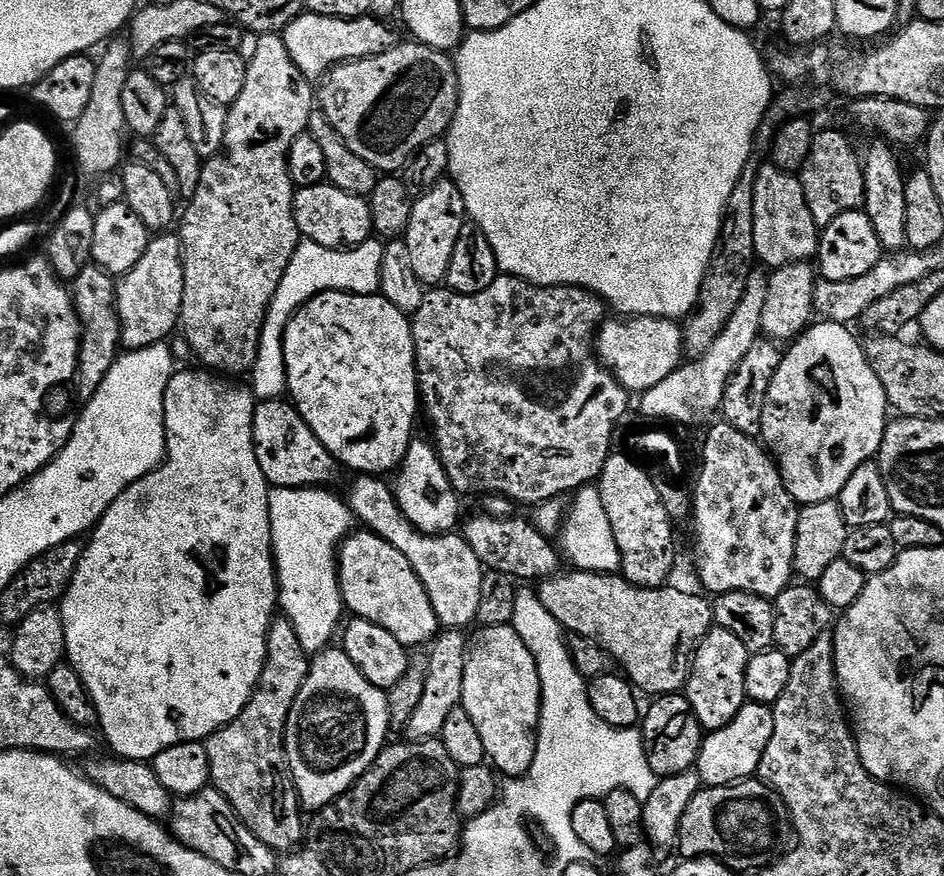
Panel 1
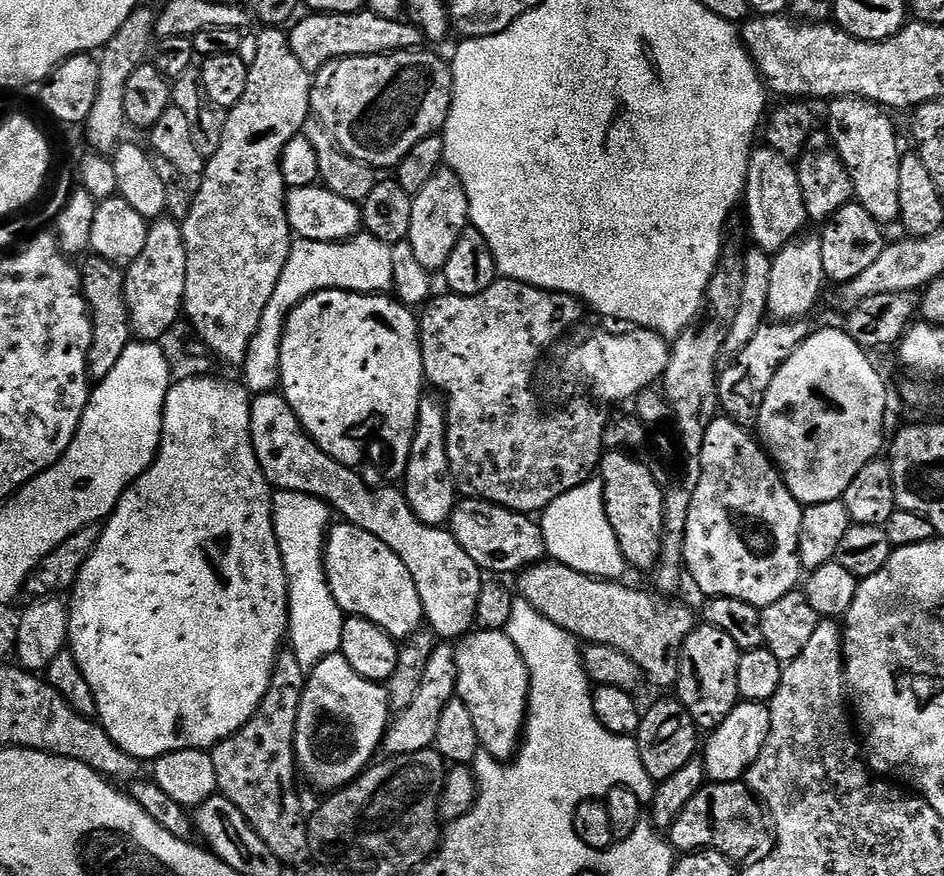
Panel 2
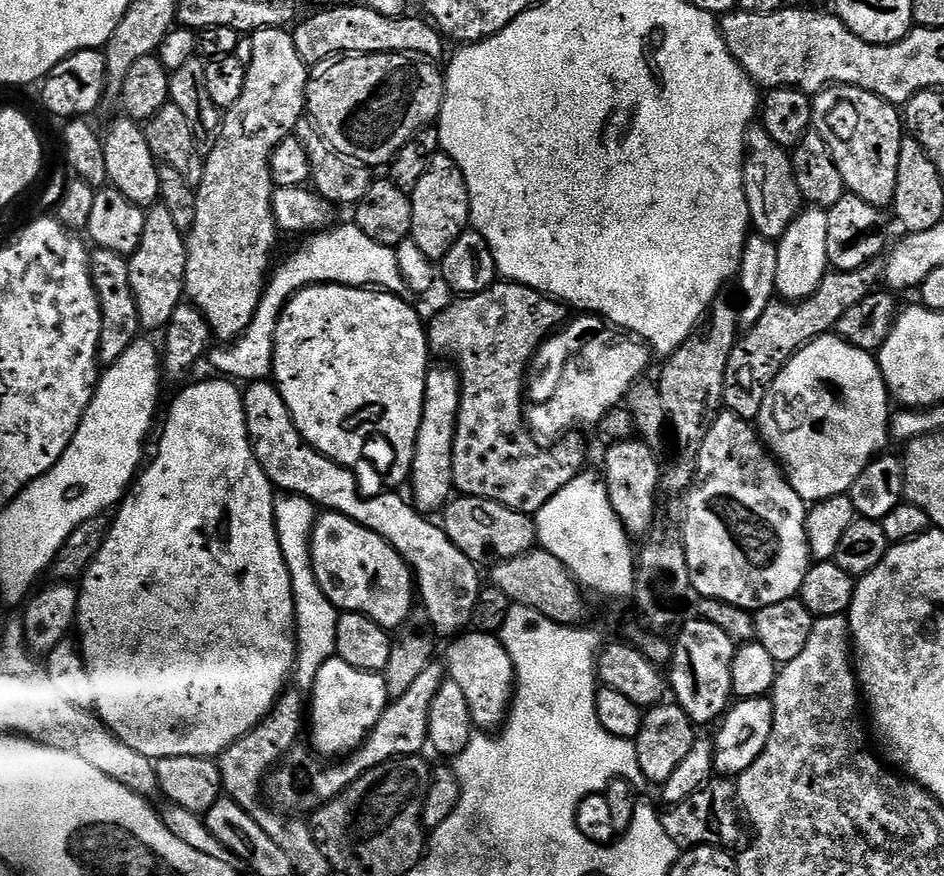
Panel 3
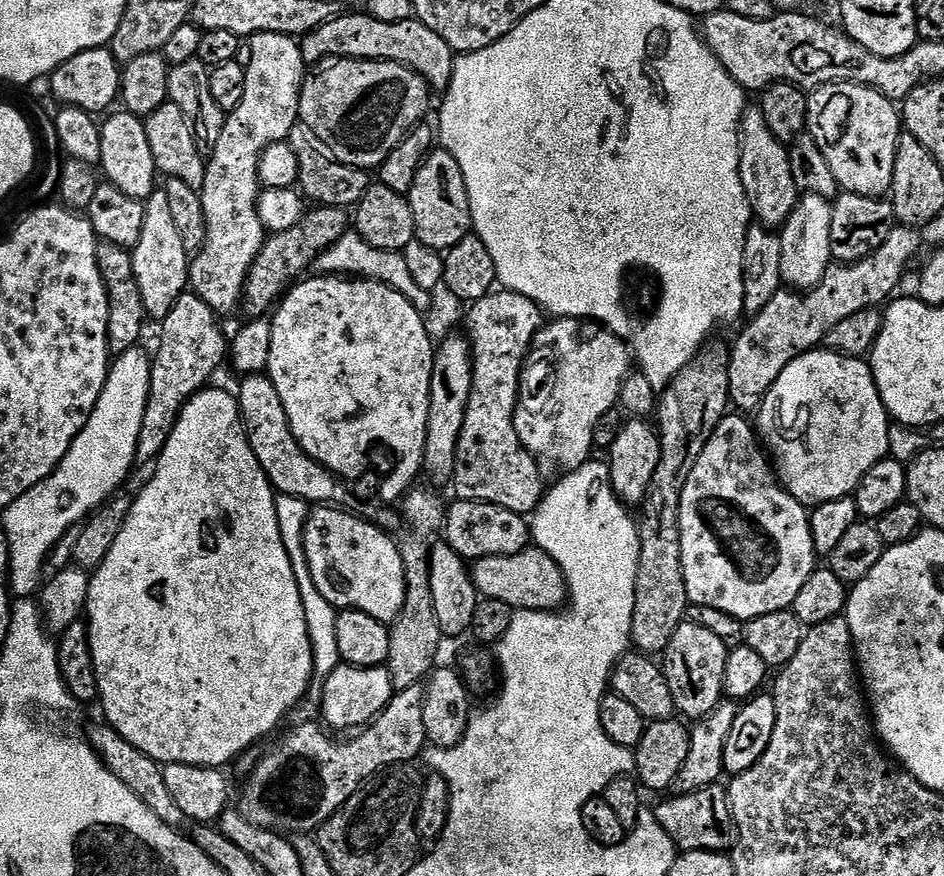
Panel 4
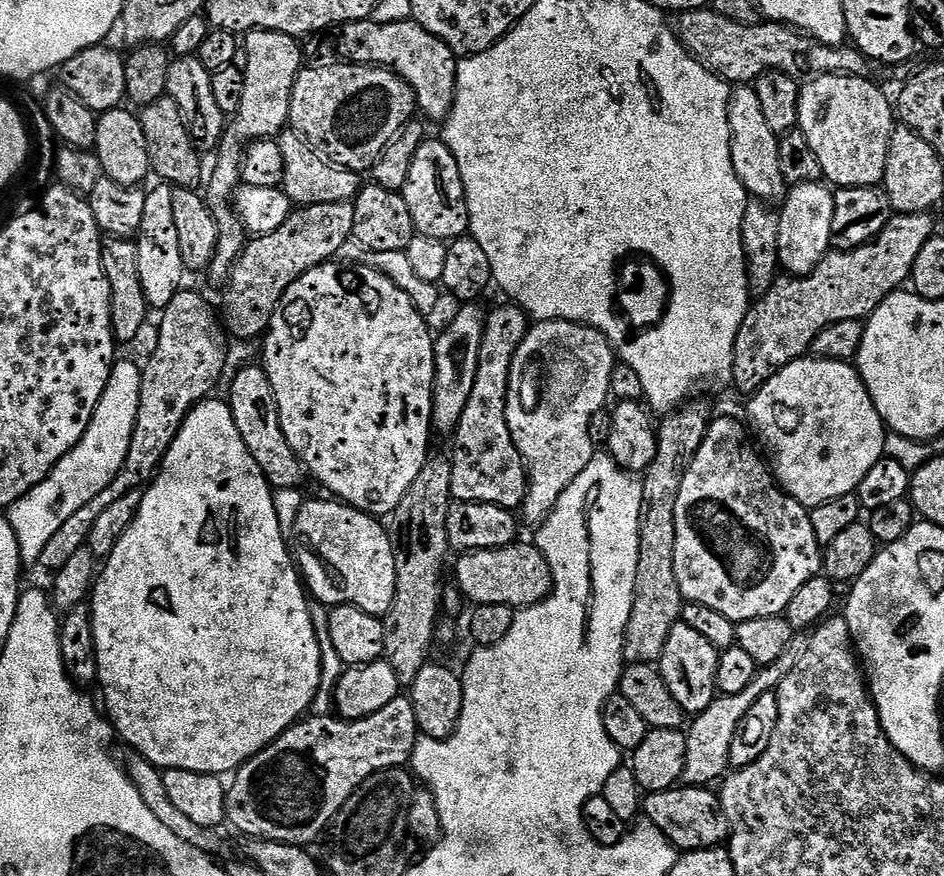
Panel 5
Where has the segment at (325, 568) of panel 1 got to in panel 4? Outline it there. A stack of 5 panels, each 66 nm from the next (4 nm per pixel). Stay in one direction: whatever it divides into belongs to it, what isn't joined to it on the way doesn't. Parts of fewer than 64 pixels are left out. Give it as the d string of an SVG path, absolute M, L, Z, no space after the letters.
M277 495L276 513L278 514L278 530L282 534L282 542L286 546L286 554L290 554L290 566L294 566L294 578L298 582L298 594L302 594L302 610L306 610L306 630L310 634L312 647L312 680L308 683L308 693L299 705L292 709L290 720L293 725L314 724L321 719L320 703L324 693L324 677L342 662L338 654L338 610L322 594L318 594L318 586L314 586L314 578L310 574L310 566L304 553L304 527L308 521L310 508L303 500L293 496Z

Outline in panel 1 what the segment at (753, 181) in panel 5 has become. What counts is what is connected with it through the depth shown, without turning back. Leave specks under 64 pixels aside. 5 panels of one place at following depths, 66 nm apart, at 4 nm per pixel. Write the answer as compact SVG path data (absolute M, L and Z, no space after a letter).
M771 162L765 164L765 168L757 171L754 186L756 259L761 265L769 264L764 266L772 270L811 261L820 250L821 229L816 227L810 206L806 206L806 194L799 175L777 168Z

